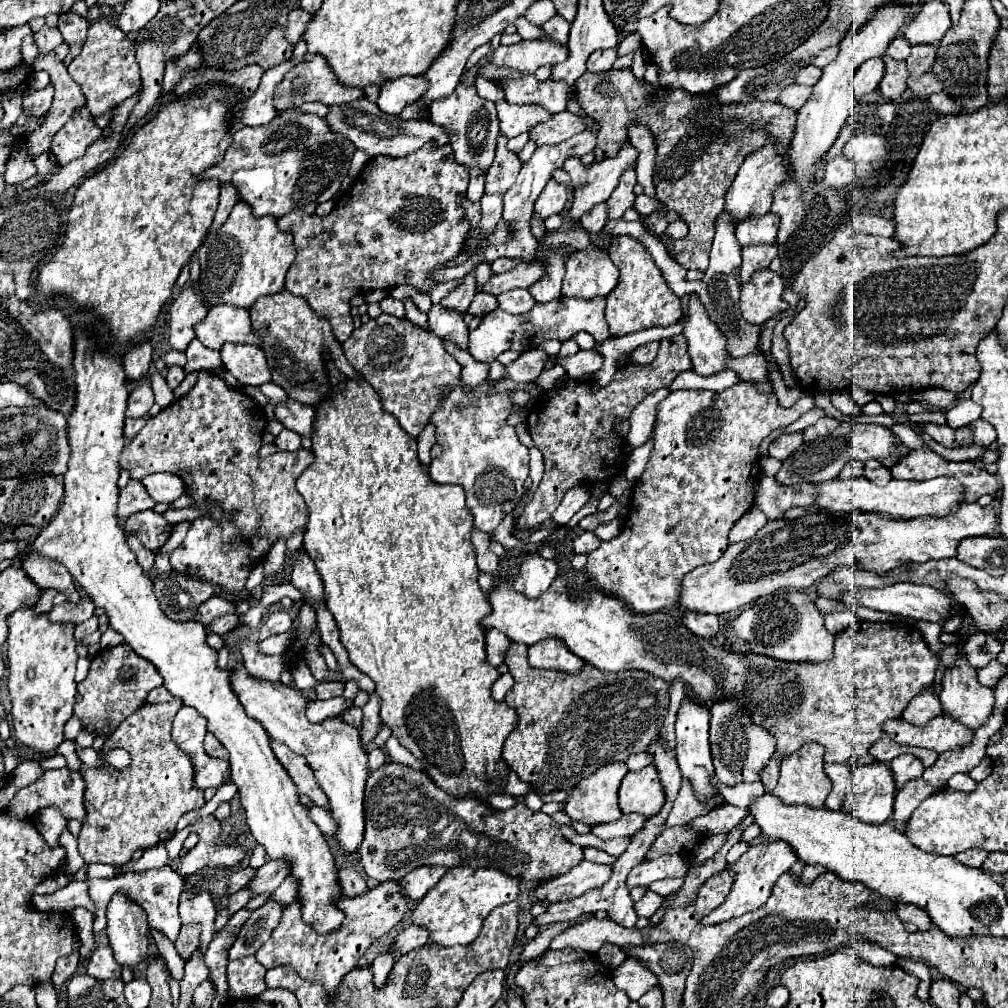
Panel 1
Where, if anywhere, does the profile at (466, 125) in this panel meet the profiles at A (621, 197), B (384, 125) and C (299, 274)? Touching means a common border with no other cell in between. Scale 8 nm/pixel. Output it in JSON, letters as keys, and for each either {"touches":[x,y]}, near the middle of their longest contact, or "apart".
{"A":"apart","B":{"touches":[440,126]},"C":{"touches":[456,159]}}

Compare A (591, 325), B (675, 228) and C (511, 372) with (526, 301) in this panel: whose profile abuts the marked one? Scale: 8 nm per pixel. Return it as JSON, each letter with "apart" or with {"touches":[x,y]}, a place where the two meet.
{"A":{"touches":[518,313]},"B":"apart","C":"apart"}

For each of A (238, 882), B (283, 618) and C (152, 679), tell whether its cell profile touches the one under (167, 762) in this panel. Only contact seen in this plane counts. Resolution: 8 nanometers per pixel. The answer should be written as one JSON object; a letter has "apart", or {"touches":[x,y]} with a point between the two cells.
{"A":"apart","B":"apart","C":{"touches":[123,720]}}

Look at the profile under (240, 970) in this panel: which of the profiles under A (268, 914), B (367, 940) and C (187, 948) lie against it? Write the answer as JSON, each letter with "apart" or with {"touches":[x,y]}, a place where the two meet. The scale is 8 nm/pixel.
{"A":{"touches":[241,957]},"B":{"touches":[259,962]},"C":"apart"}

